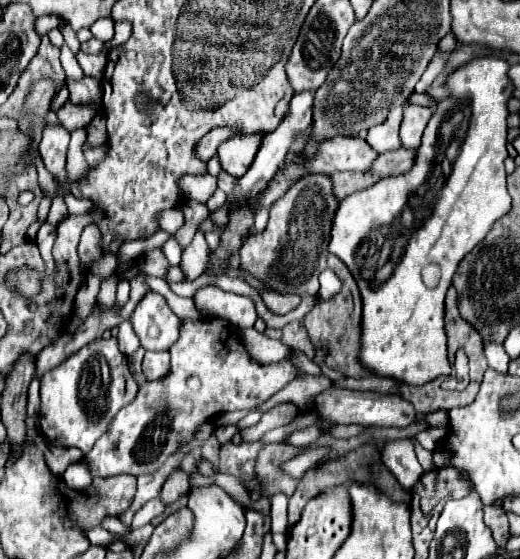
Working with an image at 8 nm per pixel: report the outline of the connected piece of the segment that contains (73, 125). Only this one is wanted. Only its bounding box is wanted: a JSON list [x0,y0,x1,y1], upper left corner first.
[57,101,101,131]

